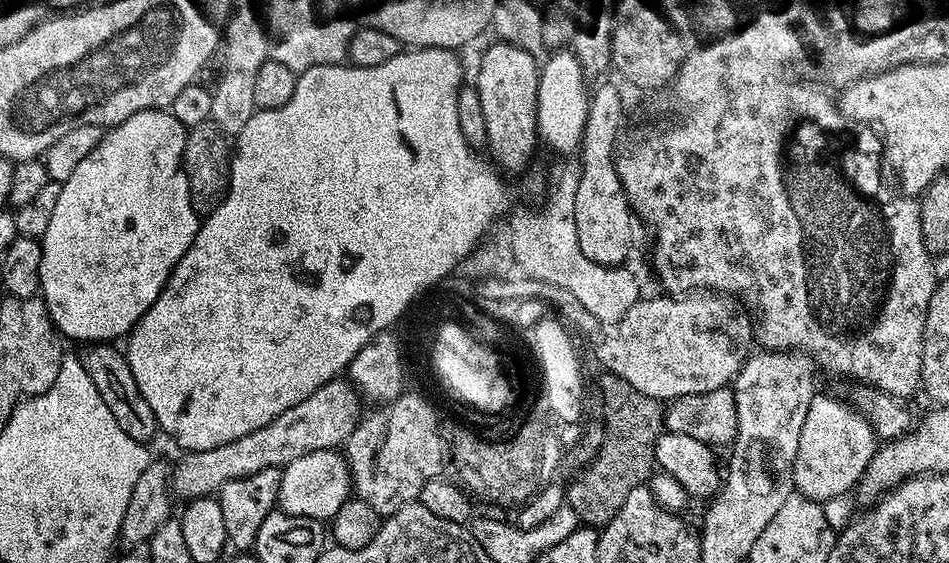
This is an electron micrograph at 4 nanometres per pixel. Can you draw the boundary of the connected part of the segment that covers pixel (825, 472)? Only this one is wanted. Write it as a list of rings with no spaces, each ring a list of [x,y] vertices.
[[[818,394],[810,402],[810,410],[806,410],[806,422],[802,422],[802,435],[792,463],[792,487],[811,500],[836,500],[859,485],[877,447],[876,433],[855,407],[847,408],[832,396]]]

